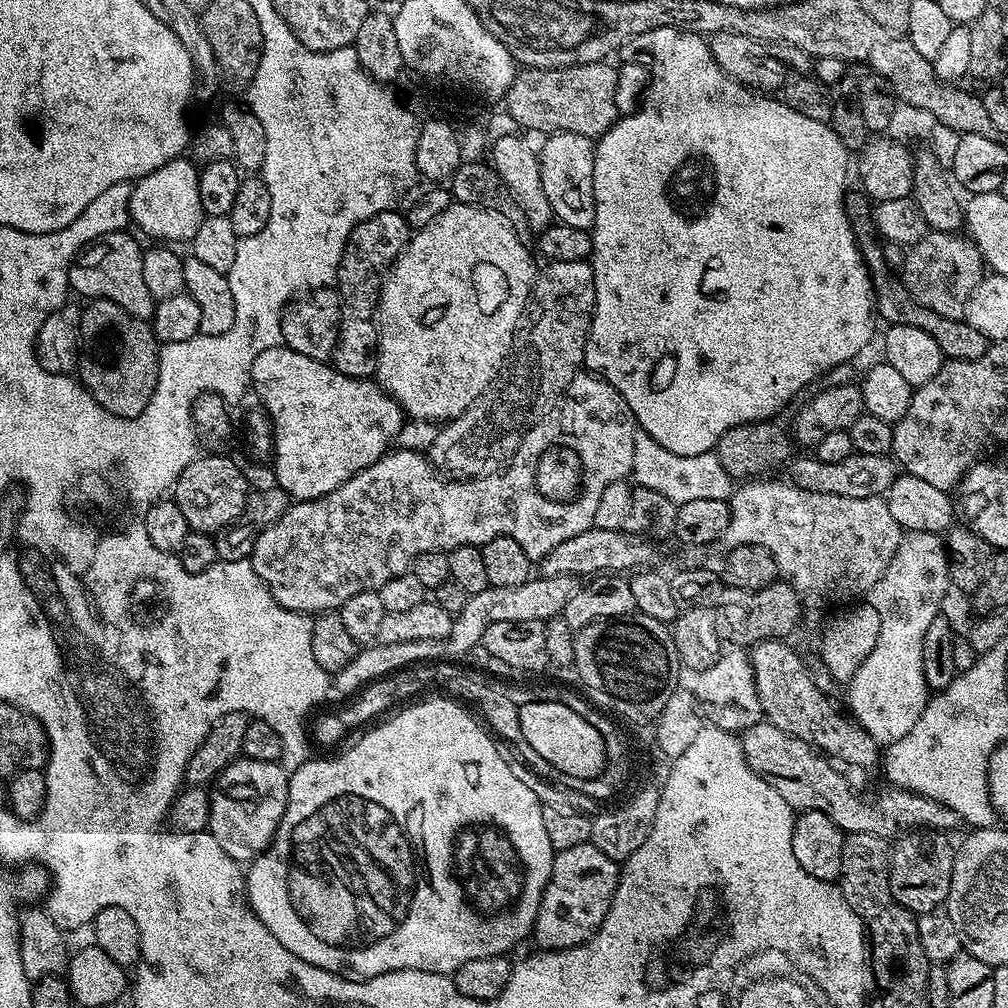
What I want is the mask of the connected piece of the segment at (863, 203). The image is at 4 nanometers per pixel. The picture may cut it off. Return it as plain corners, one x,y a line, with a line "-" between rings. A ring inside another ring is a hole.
863,190
855,191
845,191
844,209
846,210
846,218
852,227
856,245
872,279
872,289
876,291
876,316
879,319
884,319
883,323
888,326
894,324
898,326
918,326
918,330
926,330
926,334
930,334
930,338
934,338
934,342
938,342
938,350
942,350
942,354
948,360
982,358
982,354
986,354
990,343
986,338
986,334
974,330
974,326
970,326
963,318
951,320
942,314
934,314
934,310
921,308
919,302
910,294
910,290
906,290
903,279
897,273
896,276
892,273
891,266
884,261
886,244
876,228
873,201
868,199

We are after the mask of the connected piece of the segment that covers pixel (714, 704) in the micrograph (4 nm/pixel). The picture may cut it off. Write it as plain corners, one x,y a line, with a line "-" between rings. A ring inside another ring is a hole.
729,650
714,662
714,666
699,669
696,685
690,691
696,698
700,715
713,728
724,732
741,733
745,728
764,720
762,702
758,698
758,686
754,682
752,657
744,650

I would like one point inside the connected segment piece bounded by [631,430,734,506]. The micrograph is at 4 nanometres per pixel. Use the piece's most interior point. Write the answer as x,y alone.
683,479

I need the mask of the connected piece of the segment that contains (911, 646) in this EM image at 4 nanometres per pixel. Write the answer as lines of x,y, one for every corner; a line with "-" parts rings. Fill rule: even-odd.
908,532
890,558
890,566
878,578
870,603
881,615
877,644
846,684
851,715
881,746
889,746
914,729
930,699
926,674
922,674
922,638
934,618
941,615
940,603
950,592
945,541
934,533

